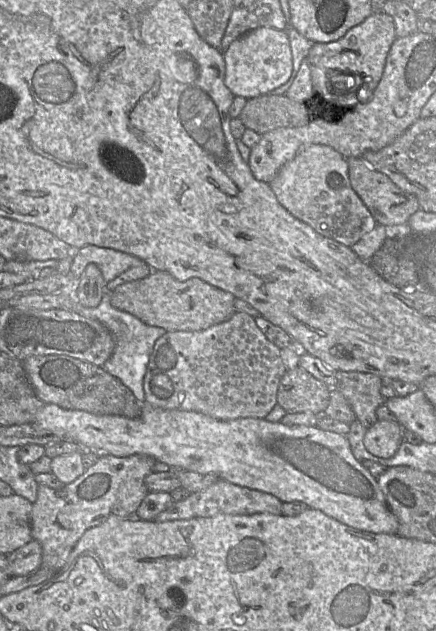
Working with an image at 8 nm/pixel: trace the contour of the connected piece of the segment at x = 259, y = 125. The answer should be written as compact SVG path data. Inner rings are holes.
M274 94L247 99L239 119L260 135L281 127L301 127L310 121L303 103Z

